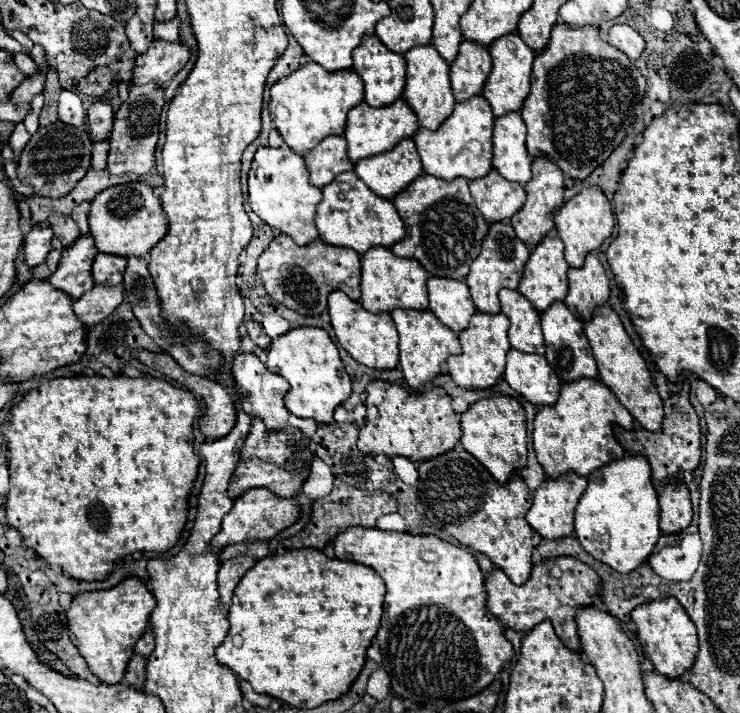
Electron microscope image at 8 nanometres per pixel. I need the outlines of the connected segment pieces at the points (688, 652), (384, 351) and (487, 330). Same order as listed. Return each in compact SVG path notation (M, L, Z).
M675 598L641 604L637 610L633 610L631 620L637 626L637 638L643 648L643 654L653 664L655 672L673 680L673 678L681 678L687 670L693 668L695 656L699 652L697 628L687 616L687 612L683 612L683 608L677 604Z
M331 292L329 294L329 316L333 332L339 344L349 352L349 356L367 366L377 370L393 370L399 362L399 340L397 330L391 320L391 314L371 314L359 302L353 302L345 292Z
M477 312L471 318L469 328L459 334L463 354L451 356L451 360L447 360L447 372L459 388L485 390L485 388L491 388L497 384L497 380L505 372L505 356L511 350L509 340L507 340L507 330L509 330L509 324L507 324L507 316L503 316L503 314L487 316L487 314Z

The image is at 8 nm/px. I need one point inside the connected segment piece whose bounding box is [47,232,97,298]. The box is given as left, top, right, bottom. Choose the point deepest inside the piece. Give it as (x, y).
(73, 276)

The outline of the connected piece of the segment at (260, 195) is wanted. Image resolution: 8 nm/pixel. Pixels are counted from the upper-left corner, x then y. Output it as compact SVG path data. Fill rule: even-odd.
M263 146L255 152L249 182L247 182L249 206L251 210L271 228L277 228L281 234L287 234L295 244L305 246L317 240L315 228L315 208L321 200L321 190L311 186L307 180L307 168L303 168L303 158L289 152L287 146L269 148Z

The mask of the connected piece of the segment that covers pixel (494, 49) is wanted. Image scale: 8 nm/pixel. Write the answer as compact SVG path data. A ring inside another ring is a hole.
M511 34L511 36L503 36L503 38L495 40L495 44L491 44L491 48L489 48L489 54L493 60L493 68L483 86L481 96L489 102L493 116L499 118L509 112L521 110L521 104L529 94L529 78L531 78L531 64L533 64L535 52L531 52L531 48L523 46L523 40L519 38L519 34Z

